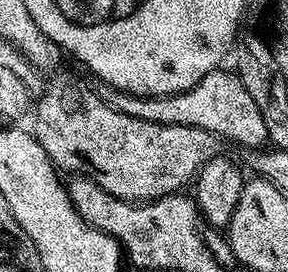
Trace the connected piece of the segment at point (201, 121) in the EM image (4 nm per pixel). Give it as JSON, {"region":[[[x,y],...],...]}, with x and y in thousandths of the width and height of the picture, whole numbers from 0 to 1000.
{"region":[[[767,243],[743,250],[677,316],[590,353],[465,353],[427,324],[389,324],[372,301],[354,305],[333,342],[358,375],[372,375],[372,390],[427,419],[455,419],[455,434],[497,434],[497,449],[580,463],[701,471],[771,518],[840,529],[840,548],[917,548],[938,526],[934,482],[927,449],[913,449],[913,419],[899,419],[899,390],[885,390],[885,360],[872,360],[858,316],[819,261],[778,265],[774,254]]]}

